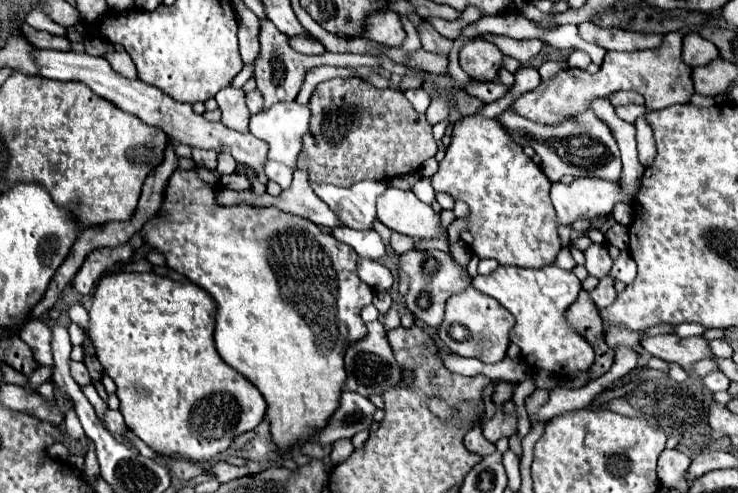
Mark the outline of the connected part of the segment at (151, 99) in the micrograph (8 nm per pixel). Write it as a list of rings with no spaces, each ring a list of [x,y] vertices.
[[[37,49],[33,51],[35,61],[39,63],[39,75],[47,79],[57,79],[57,81],[81,81],[85,83],[91,91],[95,91],[99,97],[115,103],[119,109],[125,113],[131,113],[139,119],[143,119],[147,125],[163,129],[171,141],[175,143],[185,143],[189,147],[199,147],[199,149],[213,149],[217,153],[229,153],[239,165],[251,167],[257,178],[263,185],[267,184],[267,175],[263,173],[263,165],[267,161],[267,143],[257,139],[253,133],[239,133],[223,123],[211,123],[203,115],[195,115],[191,105],[179,103],[165,95],[161,89],[143,83],[141,79],[127,79],[121,73],[113,71],[109,61],[105,57],[93,57],[87,53],[73,53],[73,51],[49,51],[49,49]]]

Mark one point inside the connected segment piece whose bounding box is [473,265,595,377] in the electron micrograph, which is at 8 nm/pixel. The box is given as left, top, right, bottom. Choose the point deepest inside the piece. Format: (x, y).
(538, 298)

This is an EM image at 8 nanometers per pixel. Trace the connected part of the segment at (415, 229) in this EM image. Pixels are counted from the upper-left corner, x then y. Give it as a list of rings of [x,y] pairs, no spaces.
[[[387,187],[387,191],[377,197],[377,219],[385,223],[389,229],[409,235],[413,239],[435,239],[441,229],[439,215],[433,213],[431,205],[421,203],[413,191],[403,191],[397,187]]]

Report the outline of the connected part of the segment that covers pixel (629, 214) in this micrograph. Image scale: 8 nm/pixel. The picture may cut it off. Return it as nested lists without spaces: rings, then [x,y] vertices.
[[[617,203],[613,207],[613,217],[615,217],[615,221],[619,225],[625,225],[627,227],[631,223],[631,219],[633,219],[633,209],[629,205],[625,205],[625,203]]]

